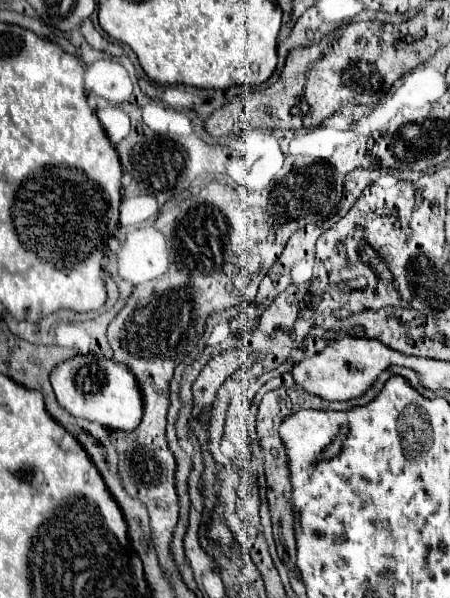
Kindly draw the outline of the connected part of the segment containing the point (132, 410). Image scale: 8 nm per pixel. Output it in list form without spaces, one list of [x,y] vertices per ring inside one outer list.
[[[75,356],[59,364],[51,372],[51,386],[59,404],[73,416],[99,422],[109,430],[133,430],[143,416],[143,396],[135,374],[125,366],[105,356]]]

